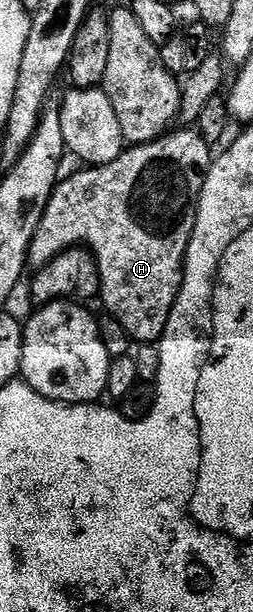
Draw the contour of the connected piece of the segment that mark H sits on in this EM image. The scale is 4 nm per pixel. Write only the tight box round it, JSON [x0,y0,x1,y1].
[29,129,215,344]

